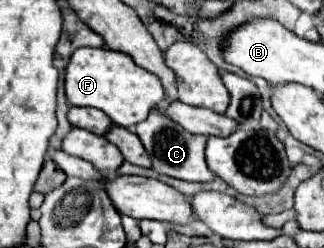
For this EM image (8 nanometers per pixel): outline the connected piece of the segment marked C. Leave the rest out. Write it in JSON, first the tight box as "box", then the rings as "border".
{"box":[135,108,215,182],"border":[[[157,108],[147,116],[147,120],[137,124],[135,132],[141,138],[147,154],[151,156],[151,162],[153,162],[151,168],[155,172],[171,176],[171,178],[179,178],[179,180],[189,180],[189,182],[211,182],[211,180],[215,180],[215,174],[207,168],[207,162],[205,162],[207,136],[187,132],[179,124],[165,118]]]}

